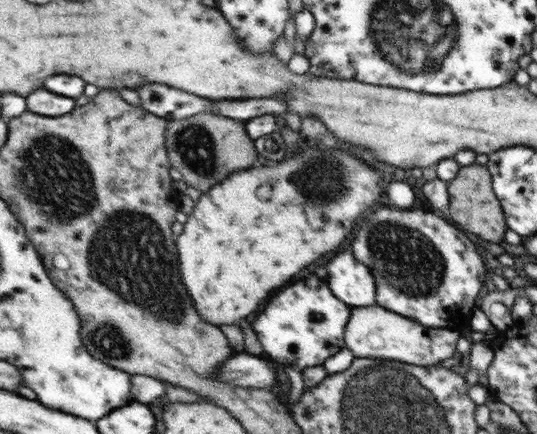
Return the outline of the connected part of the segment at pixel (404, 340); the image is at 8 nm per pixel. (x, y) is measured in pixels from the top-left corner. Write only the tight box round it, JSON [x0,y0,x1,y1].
[343,305,461,366]

